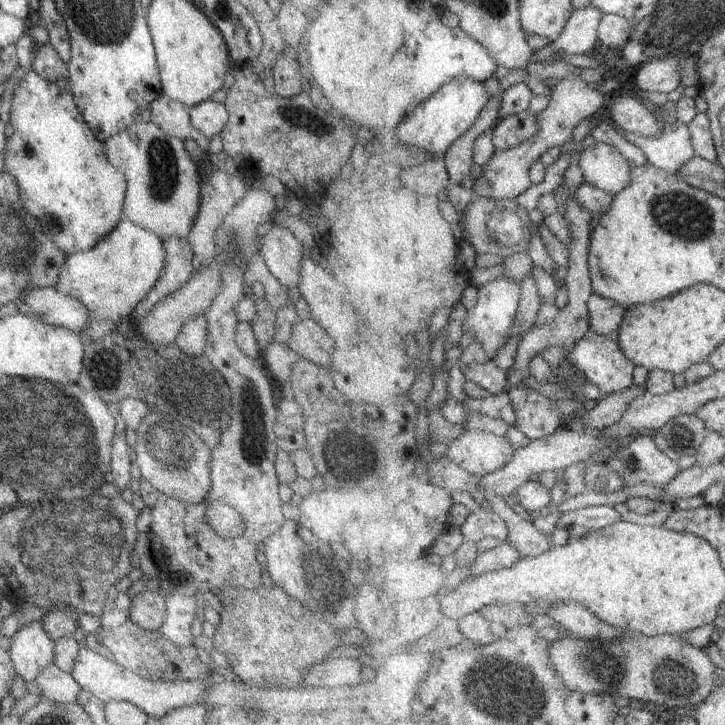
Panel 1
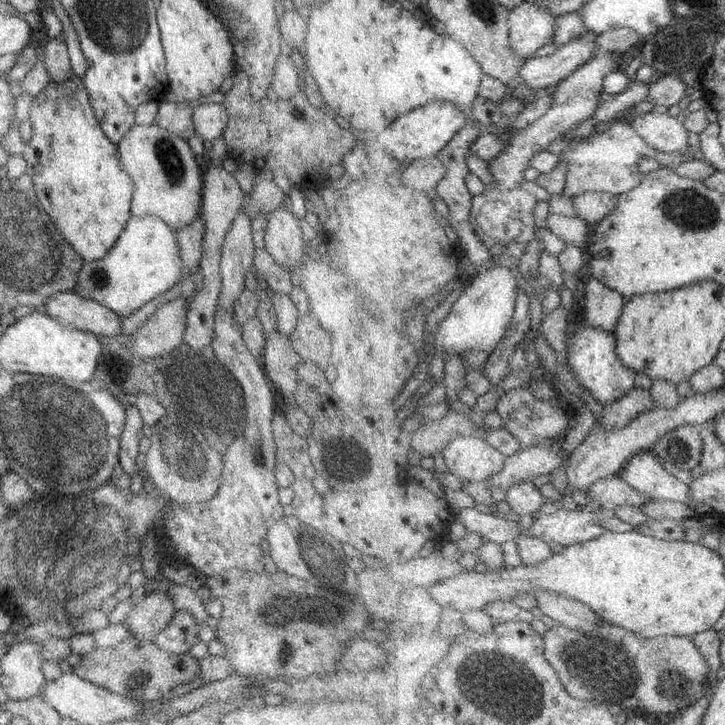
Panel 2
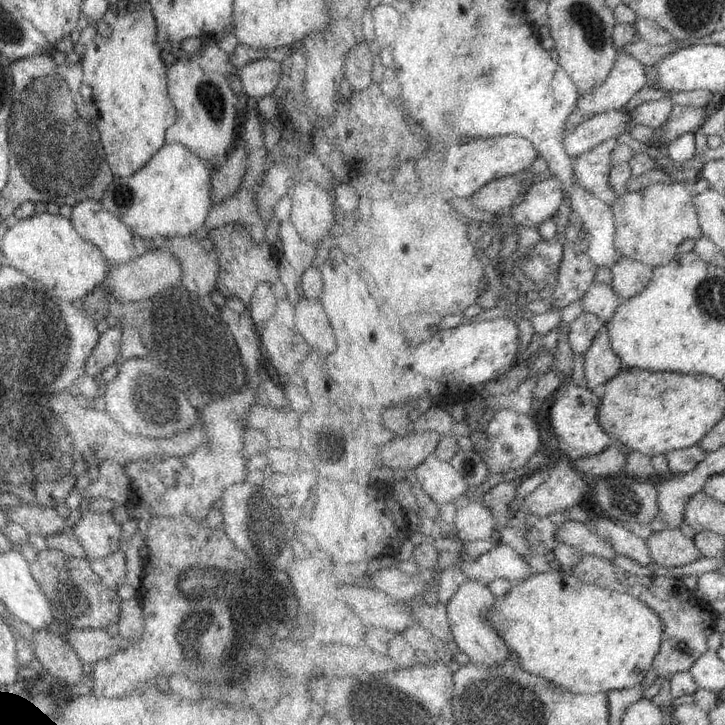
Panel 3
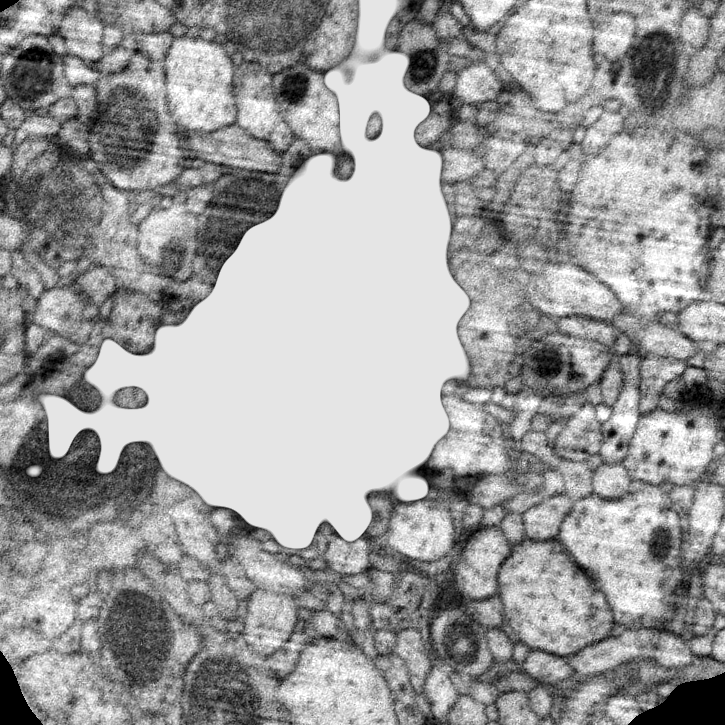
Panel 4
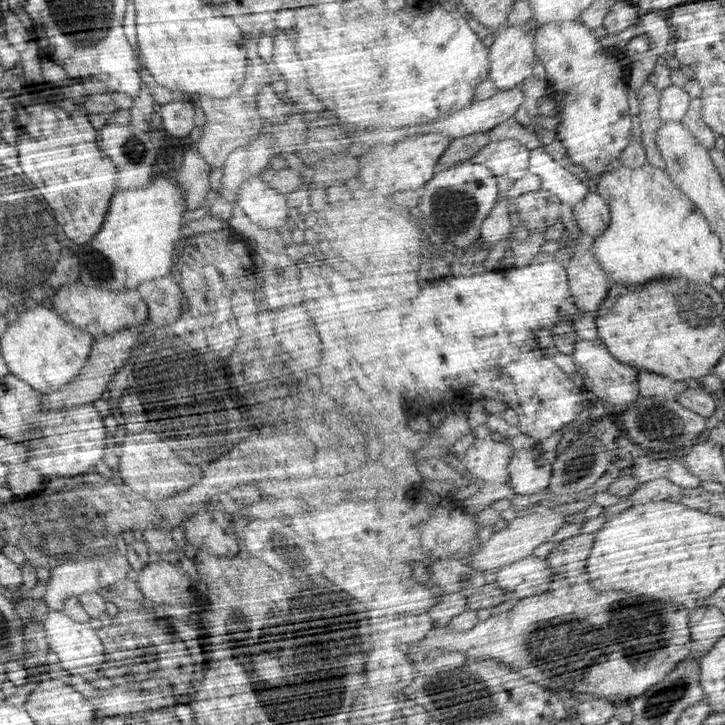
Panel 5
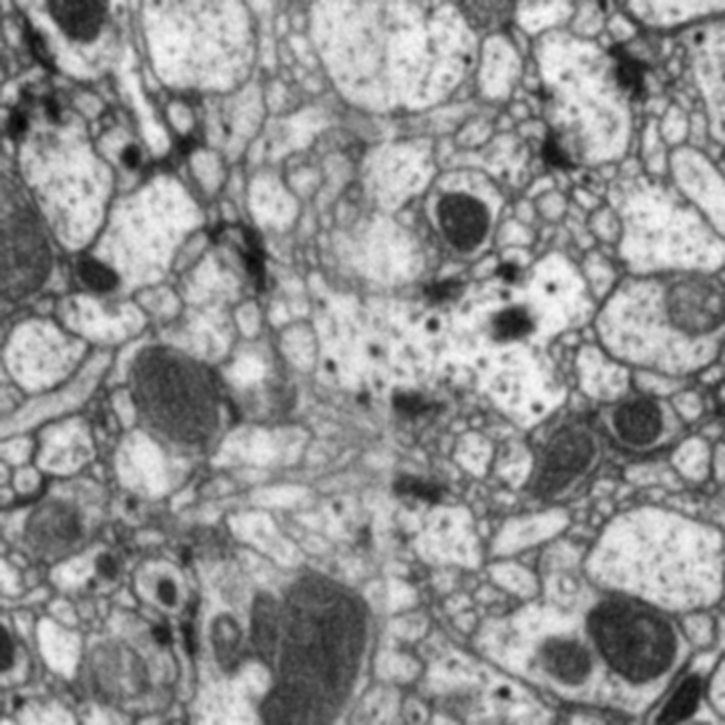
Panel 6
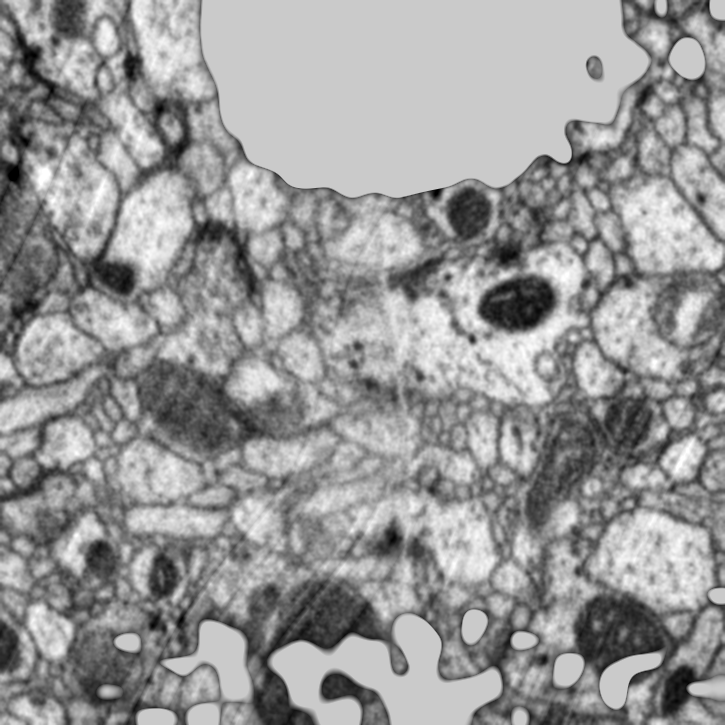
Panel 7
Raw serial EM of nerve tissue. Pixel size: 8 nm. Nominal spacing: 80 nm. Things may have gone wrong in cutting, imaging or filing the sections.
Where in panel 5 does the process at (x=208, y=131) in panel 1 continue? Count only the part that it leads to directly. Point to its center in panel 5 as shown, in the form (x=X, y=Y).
(x=177, y=117)

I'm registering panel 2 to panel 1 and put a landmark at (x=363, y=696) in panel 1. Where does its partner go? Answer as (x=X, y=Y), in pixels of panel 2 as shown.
(x=375, y=680)

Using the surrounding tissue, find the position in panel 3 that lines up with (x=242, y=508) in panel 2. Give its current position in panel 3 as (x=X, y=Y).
(x=212, y=464)

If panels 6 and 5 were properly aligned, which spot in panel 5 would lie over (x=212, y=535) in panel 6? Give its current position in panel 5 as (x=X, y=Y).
(x=220, y=540)

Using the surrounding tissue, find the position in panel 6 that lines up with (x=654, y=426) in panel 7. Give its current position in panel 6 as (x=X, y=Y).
(x=667, y=421)

